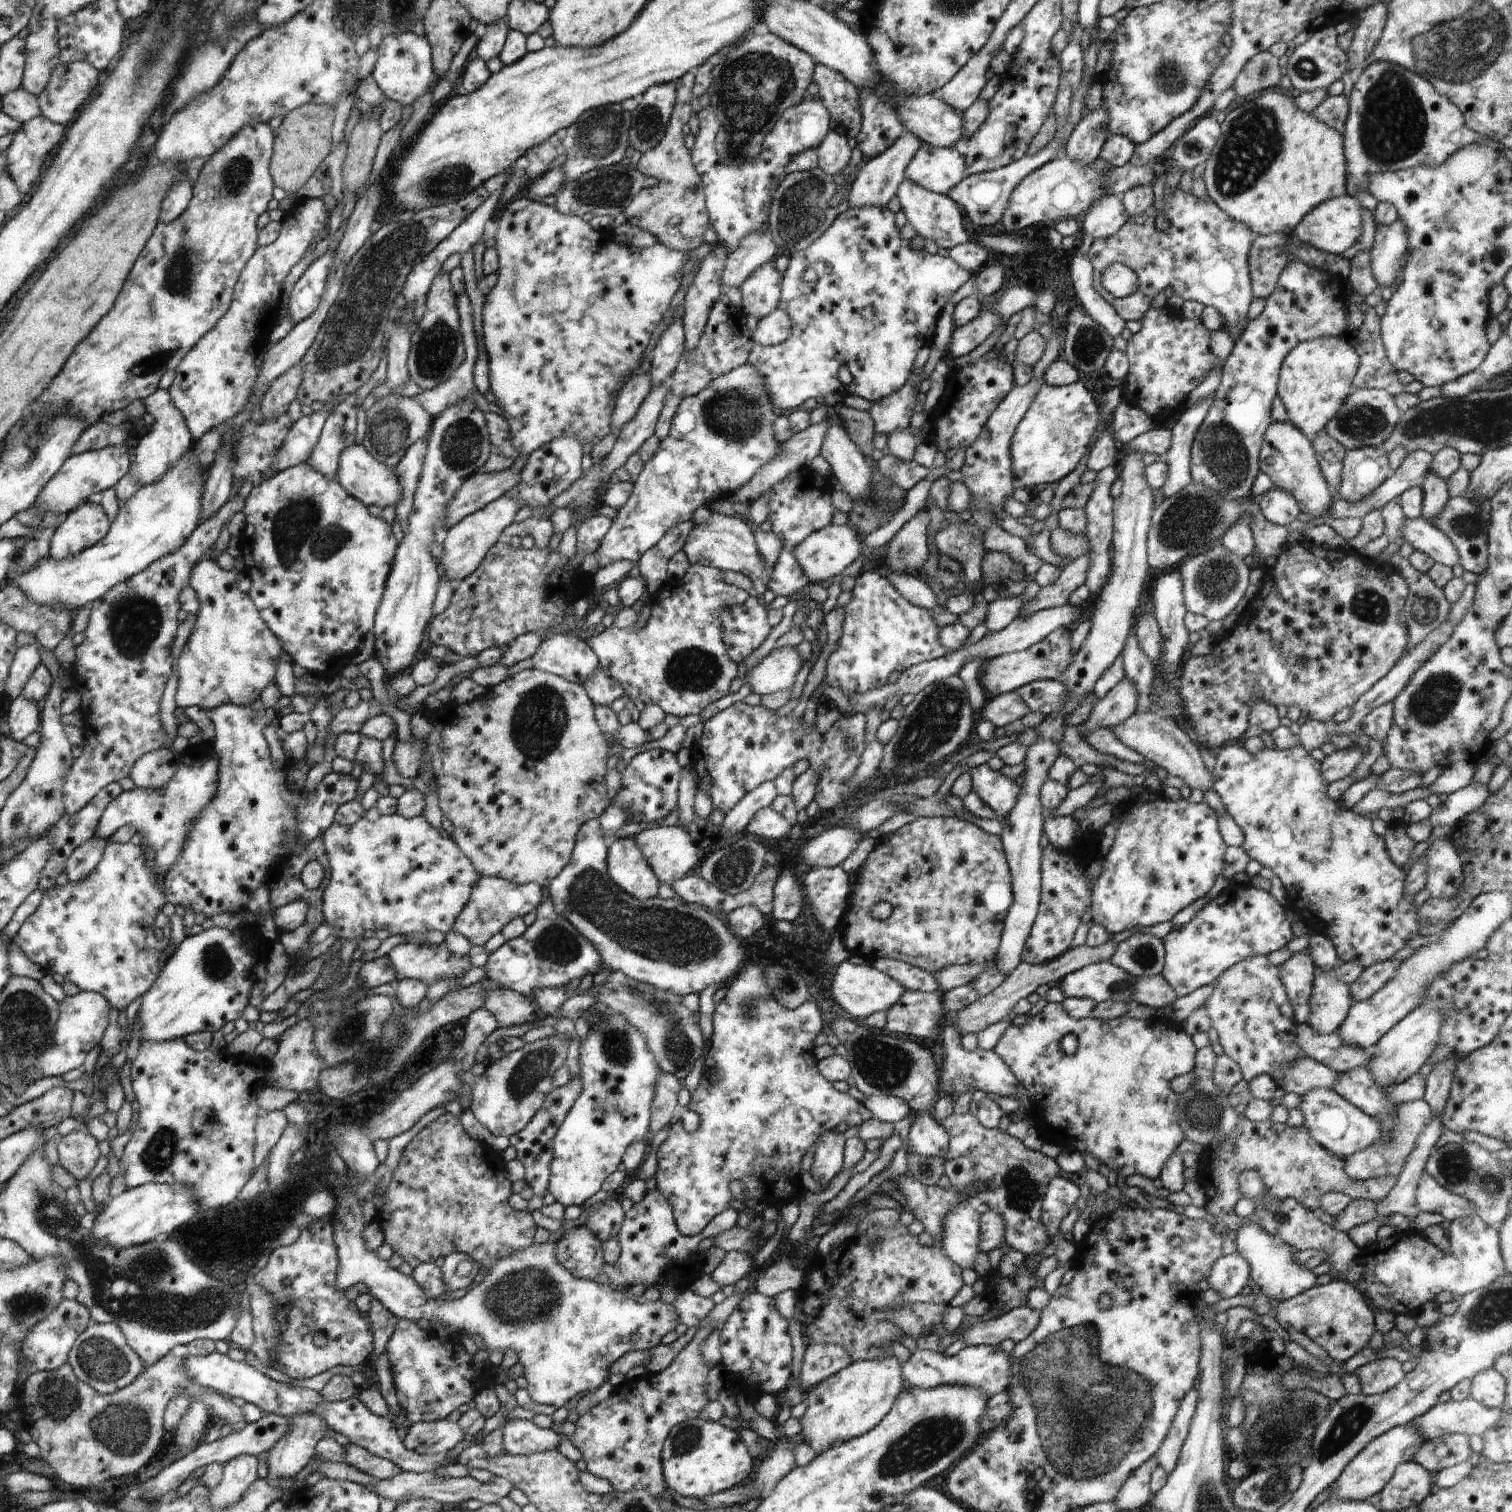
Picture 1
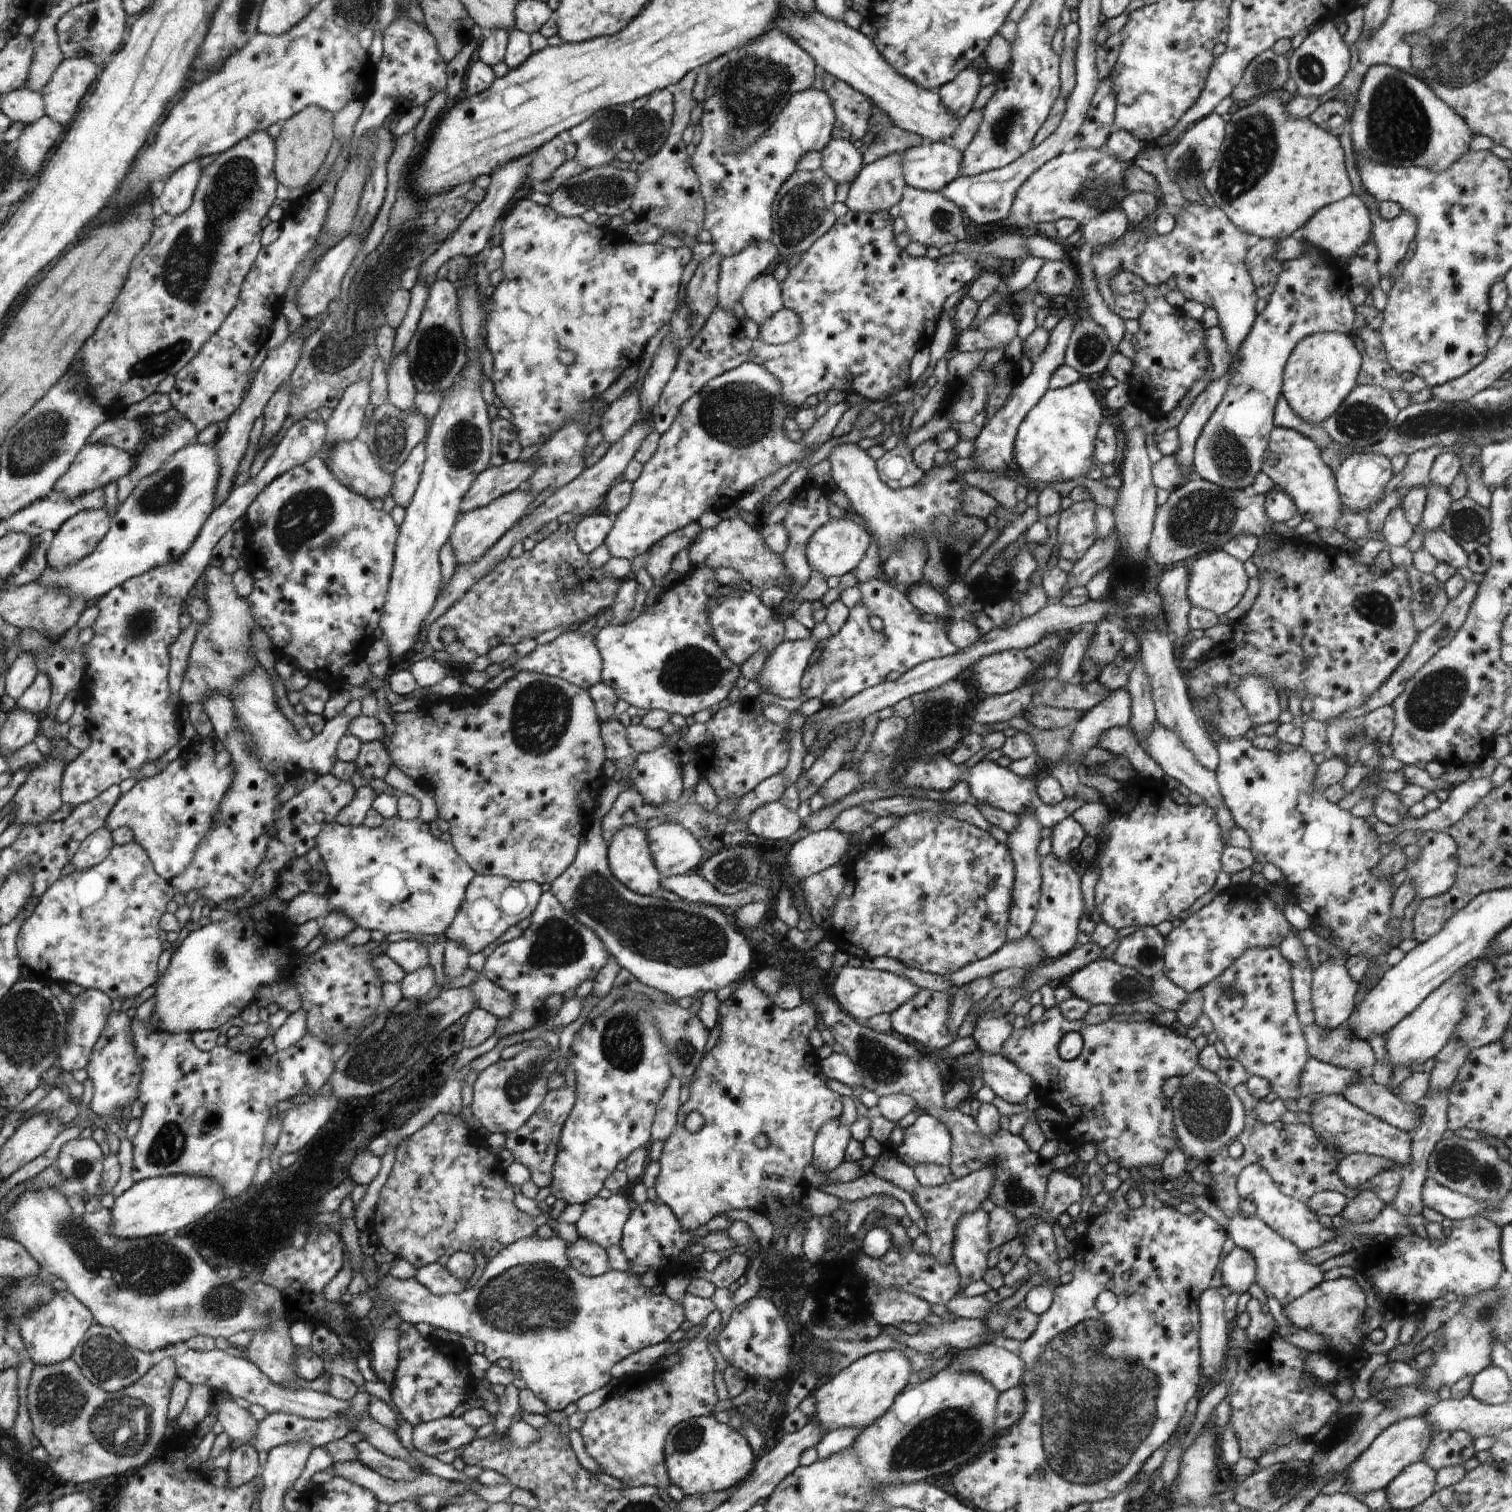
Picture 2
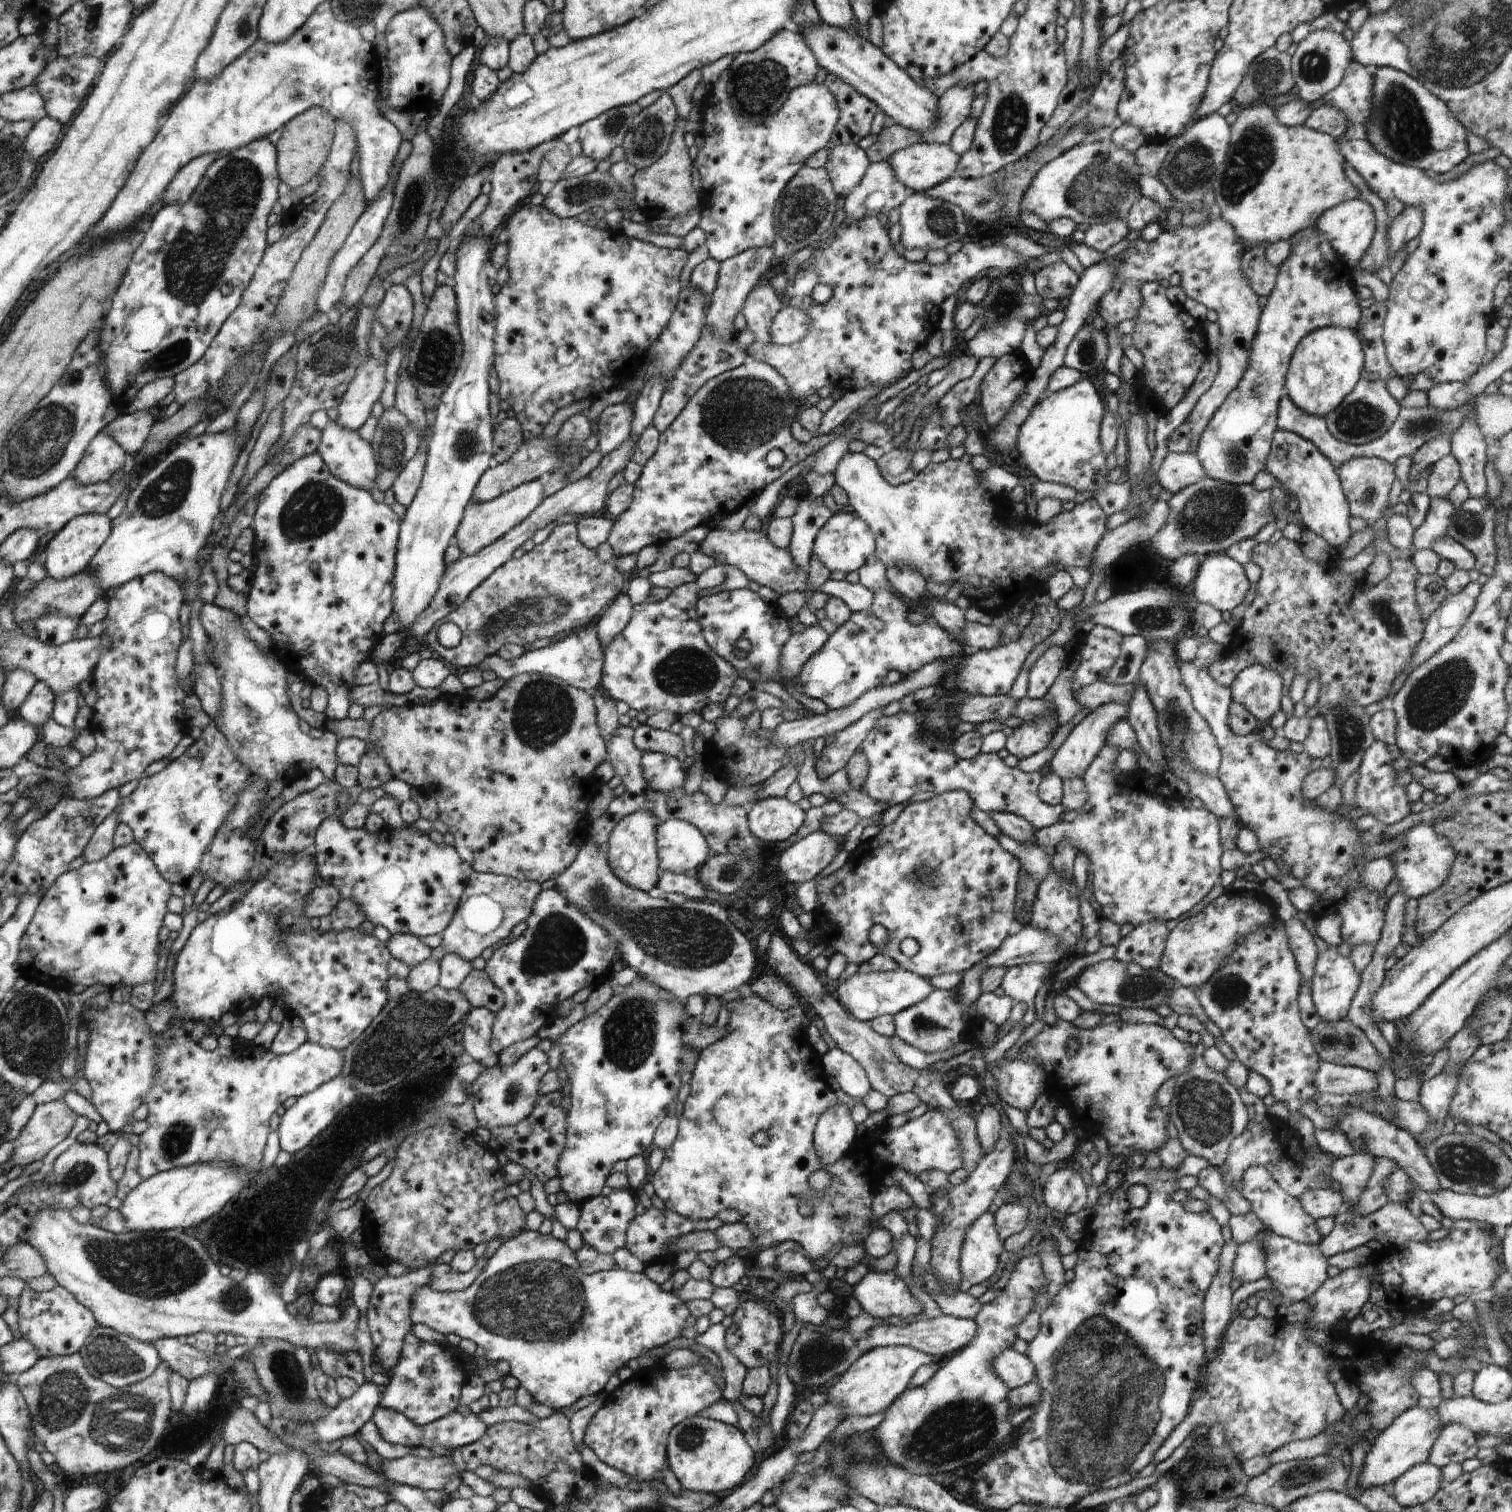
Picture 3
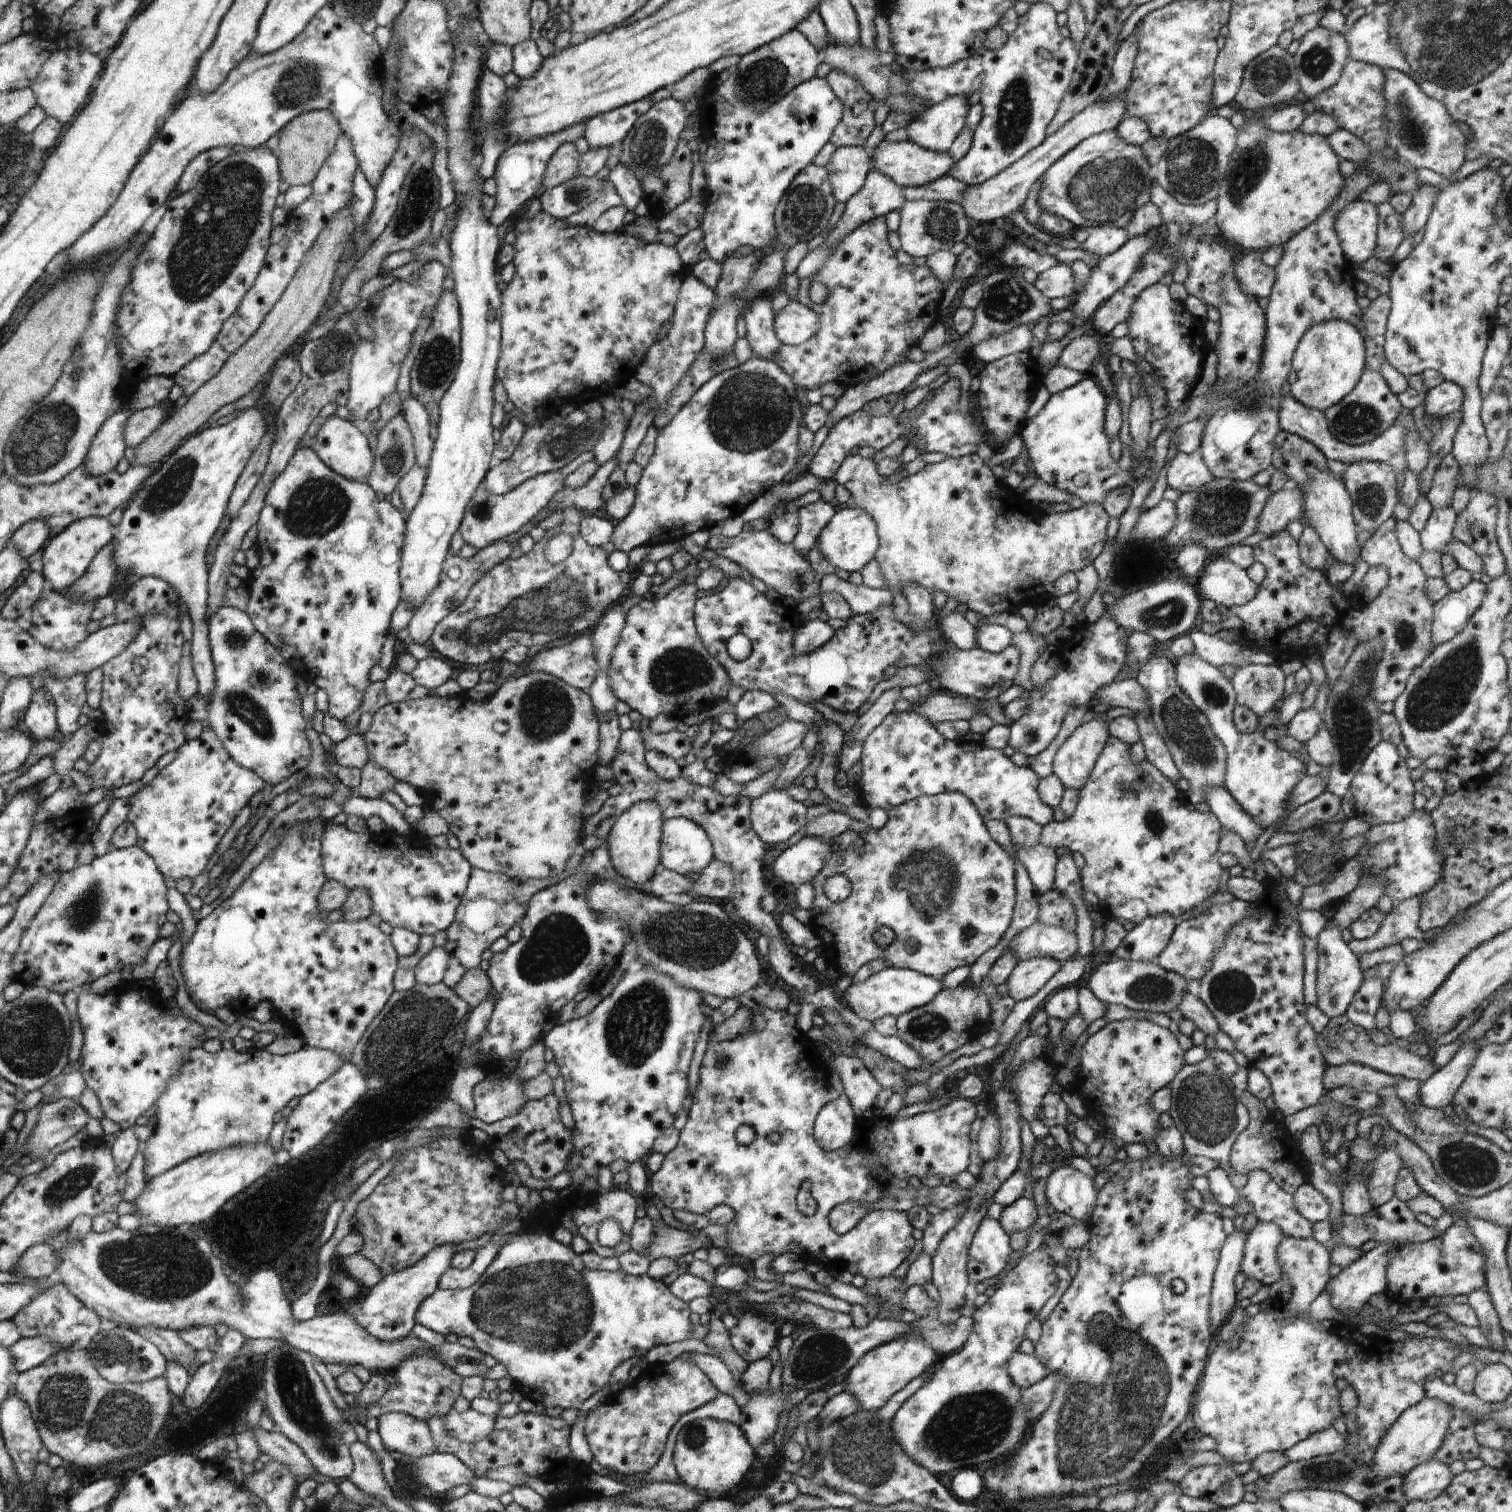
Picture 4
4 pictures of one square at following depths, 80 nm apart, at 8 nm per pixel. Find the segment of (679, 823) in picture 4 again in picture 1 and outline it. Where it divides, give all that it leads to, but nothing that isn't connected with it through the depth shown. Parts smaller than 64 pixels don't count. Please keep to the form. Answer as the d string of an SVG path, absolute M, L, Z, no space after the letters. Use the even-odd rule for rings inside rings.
M678 824L673 826L654 825L652 828L635 834L632 838L638 840L644 856L646 856L651 869L659 876L661 883L671 884L679 878L686 877L692 868L699 865L703 856L691 835Z

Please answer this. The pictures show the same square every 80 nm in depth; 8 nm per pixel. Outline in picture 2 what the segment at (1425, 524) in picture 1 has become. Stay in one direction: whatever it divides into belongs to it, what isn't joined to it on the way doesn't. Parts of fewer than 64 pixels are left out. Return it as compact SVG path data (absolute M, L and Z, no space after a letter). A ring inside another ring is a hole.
M1442 529L1426 531L1421 536L1421 548L1439 563L1449 564L1453 569L1467 566L1468 557L1464 549Z

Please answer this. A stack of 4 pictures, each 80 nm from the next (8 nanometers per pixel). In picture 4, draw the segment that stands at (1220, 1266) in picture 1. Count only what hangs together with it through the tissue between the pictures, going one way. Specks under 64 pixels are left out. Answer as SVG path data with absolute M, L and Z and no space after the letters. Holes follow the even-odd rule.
M1258 1222L1247 1234L1240 1270L1247 1279L1257 1280L1263 1285L1270 1285L1281 1277L1281 1268L1276 1262L1277 1244L1284 1238L1276 1223Z

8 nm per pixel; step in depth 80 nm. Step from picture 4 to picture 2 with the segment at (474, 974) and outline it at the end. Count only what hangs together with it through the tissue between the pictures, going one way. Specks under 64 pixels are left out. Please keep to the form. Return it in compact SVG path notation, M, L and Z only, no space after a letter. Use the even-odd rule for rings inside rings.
M483 974L470 988L474 991L477 1006L499 1019L506 1018L517 1010L517 1004L511 994L507 990L496 986Z

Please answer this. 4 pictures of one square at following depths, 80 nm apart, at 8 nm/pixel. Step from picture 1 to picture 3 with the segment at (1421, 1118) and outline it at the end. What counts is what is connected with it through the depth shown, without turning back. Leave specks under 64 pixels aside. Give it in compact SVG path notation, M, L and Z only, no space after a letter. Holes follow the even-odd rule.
M1355 1152L1347 1157L1335 1158L1331 1166L1331 1177L1339 1182L1343 1194L1344 1209L1353 1210L1355 1202L1364 1192L1371 1177L1376 1158Z

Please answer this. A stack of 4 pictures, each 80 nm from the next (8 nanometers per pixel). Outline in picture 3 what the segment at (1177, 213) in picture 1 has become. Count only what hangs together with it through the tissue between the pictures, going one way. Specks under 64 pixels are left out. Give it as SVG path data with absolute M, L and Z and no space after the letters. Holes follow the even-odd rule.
M1222 218L1204 221L1199 225L1177 225L1174 230L1167 230L1153 241L1144 241L1142 237L1134 238L1119 253L1123 261L1115 264L1115 275L1111 287L1099 300L1100 316L1108 325L1118 325L1126 319L1135 319L1139 313L1139 286L1143 282L1162 283L1169 280L1176 272L1181 276L1182 290L1188 298L1204 304L1207 310L1215 310L1218 315L1219 349L1216 358L1219 360L1219 371L1213 385L1198 399L1196 406L1188 415L1189 450L1194 453L1202 432L1226 397L1239 386L1240 378L1246 370L1249 357L1249 346L1257 333L1261 308L1259 296L1252 290L1249 280L1241 269L1241 256L1245 251L1245 242L1237 237L1234 229Z

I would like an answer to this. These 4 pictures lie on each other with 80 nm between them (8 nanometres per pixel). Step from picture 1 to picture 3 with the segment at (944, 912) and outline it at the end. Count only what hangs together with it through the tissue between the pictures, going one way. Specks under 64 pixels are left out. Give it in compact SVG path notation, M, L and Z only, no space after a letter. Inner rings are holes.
M953 790L945 793L940 793L934 798L923 801L908 803L907 806L900 812L900 815L891 824L883 827L875 837L870 837L866 842L860 842L856 851L848 858L848 861L836 872L830 876L815 880L817 890L817 905L812 911L815 920L814 929L821 929L820 942L826 942L835 949L835 952L841 952L847 958L849 964L859 965L879 952L892 958L898 963L898 966L905 971L920 975L925 979L928 977L940 976L944 973L963 973L969 968L972 968L976 963L980 963L987 956L996 953L1002 946L1006 937L1010 934L1011 924L1016 920L1016 895L1021 864L1018 858L1012 856L993 836L990 836L971 816L972 807L974 806L970 795L965 790ZM840 884L843 891L836 895L831 890L835 885ZM874 924L884 926L888 931L888 941L883 949L879 949L874 945L868 936L870 936L870 928ZM904 938L914 938L918 942L919 950L912 957L908 957L900 951L900 942Z

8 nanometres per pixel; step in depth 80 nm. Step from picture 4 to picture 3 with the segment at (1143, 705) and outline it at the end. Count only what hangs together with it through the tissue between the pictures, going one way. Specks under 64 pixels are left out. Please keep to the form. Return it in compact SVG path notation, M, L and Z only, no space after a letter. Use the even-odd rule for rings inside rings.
M1102 678L1092 682L1091 685L1084 685L1082 689L1073 692L1075 701L1080 708L1090 708L1108 704L1112 701L1120 701L1127 706L1133 693L1133 684L1113 685Z

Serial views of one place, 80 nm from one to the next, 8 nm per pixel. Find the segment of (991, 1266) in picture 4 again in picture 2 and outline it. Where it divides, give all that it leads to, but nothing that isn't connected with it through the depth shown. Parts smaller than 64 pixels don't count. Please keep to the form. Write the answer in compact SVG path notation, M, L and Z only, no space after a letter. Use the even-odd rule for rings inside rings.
M981 1207L959 1216L954 1227L950 1260L961 1278L960 1292L975 1280L982 1279L987 1268L990 1248L988 1213Z

